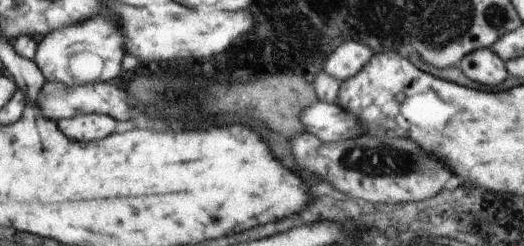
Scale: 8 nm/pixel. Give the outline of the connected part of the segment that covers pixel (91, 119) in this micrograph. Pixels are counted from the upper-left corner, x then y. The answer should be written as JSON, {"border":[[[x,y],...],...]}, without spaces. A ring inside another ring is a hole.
{"border":[[[105,114],[76,115],[72,118],[61,118],[59,120],[60,130],[69,139],[78,142],[95,142],[115,131],[115,119]]]}

